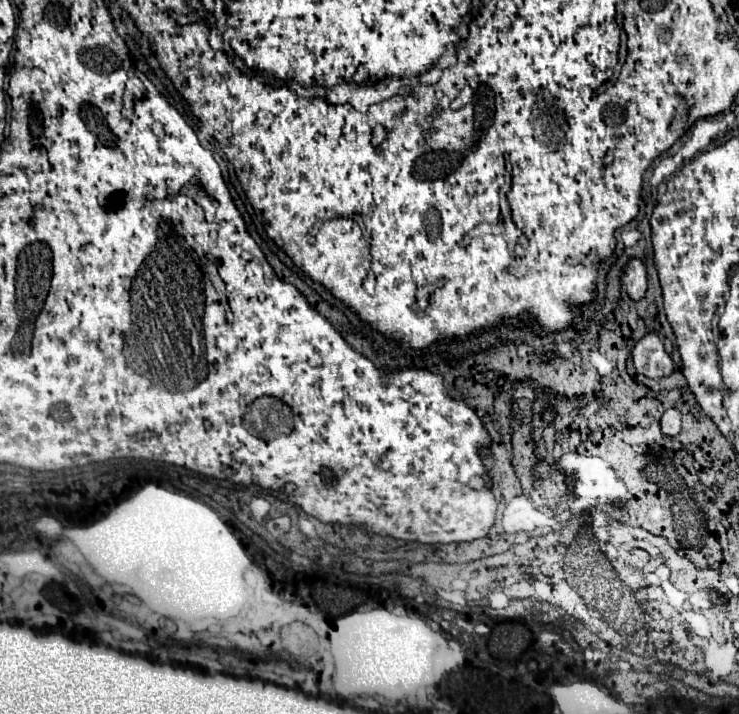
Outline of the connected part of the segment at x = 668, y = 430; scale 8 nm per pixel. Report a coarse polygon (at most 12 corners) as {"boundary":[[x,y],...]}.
{"boundary":[[665,410],[661,416],[661,432],[675,436],[681,430],[681,414]]}

